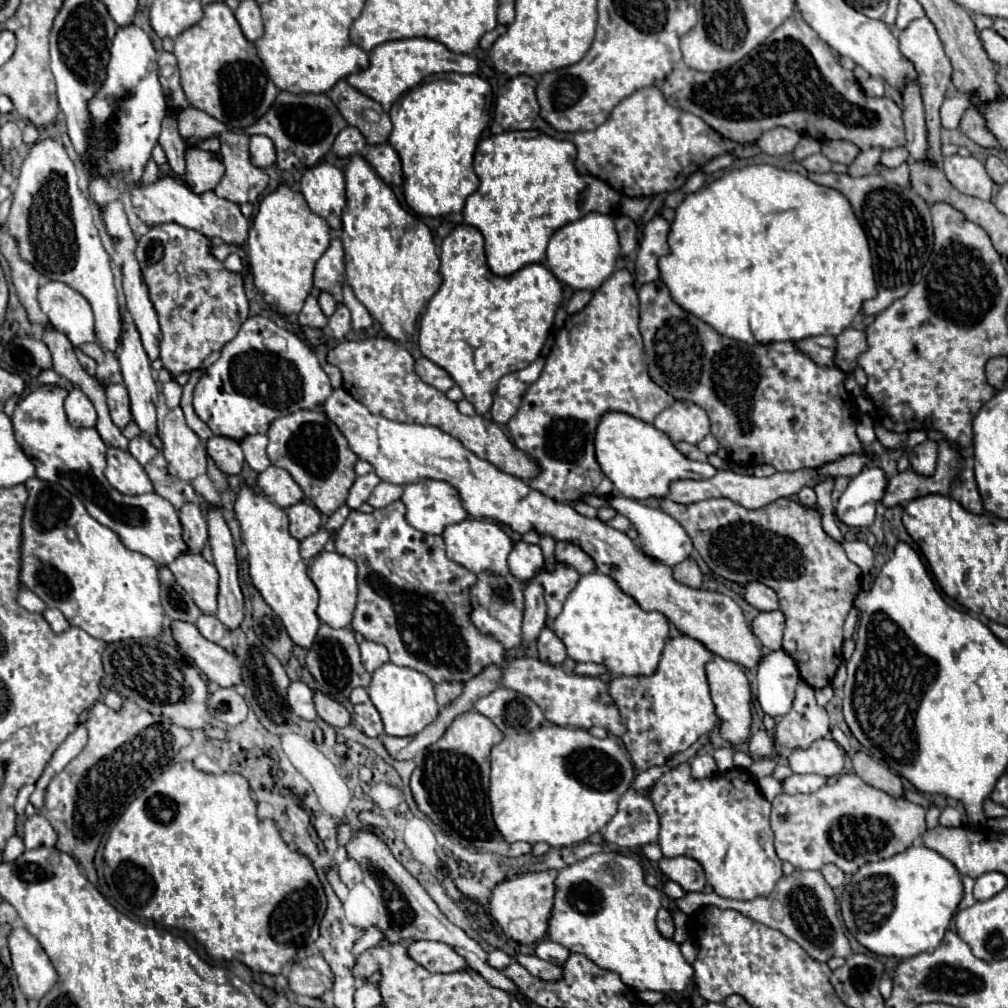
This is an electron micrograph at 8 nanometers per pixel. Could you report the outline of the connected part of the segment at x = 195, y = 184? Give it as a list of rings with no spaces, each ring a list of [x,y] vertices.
[[[189,146],[187,154],[185,154],[185,160],[187,160],[185,182],[195,194],[209,192],[217,186],[217,182],[221,182],[225,168],[215,158],[215,154],[203,152],[195,146]]]

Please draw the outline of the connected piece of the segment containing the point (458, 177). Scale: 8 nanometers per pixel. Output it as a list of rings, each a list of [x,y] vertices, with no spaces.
[[[457,72],[433,74],[425,78],[417,88],[405,92],[393,104],[389,112],[393,122],[389,144],[397,150],[403,162],[403,192],[407,206],[413,212],[421,216],[439,218],[463,210],[467,196],[471,196],[479,188],[479,178],[473,172],[473,154],[481,138],[481,132],[485,130],[491,118],[489,114],[491,106],[493,106],[491,84],[479,78],[477,74],[457,74]]]

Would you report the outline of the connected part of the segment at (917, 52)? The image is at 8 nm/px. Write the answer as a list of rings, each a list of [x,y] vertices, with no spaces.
[[[919,18],[913,20],[901,34],[899,34],[899,48],[905,58],[909,58],[917,72],[919,72],[919,86],[921,86],[921,96],[923,96],[923,106],[925,106],[925,118],[927,118],[927,128],[929,128],[929,158],[941,166],[941,122],[939,122],[939,108],[941,102],[945,100],[945,90],[951,84],[951,62],[943,52],[943,44],[937,36],[935,26],[931,24],[929,18]]]

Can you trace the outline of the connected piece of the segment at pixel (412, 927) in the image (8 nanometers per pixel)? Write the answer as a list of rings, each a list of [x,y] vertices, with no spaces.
[[[369,830],[363,832],[355,832],[351,838],[351,844],[347,846],[347,854],[349,858],[357,860],[357,864],[363,870],[363,882],[365,886],[373,892],[373,896],[377,898],[379,906],[379,918],[375,922],[375,926],[383,932],[383,940],[379,942],[379,946],[387,946],[387,944],[405,944],[411,940],[433,940],[433,942],[445,942],[449,944],[459,956],[465,958],[465,962],[469,964],[471,970],[479,972],[491,986],[501,988],[513,996],[519,994],[519,988],[499,970],[491,968],[487,964],[487,952],[473,940],[469,938],[461,928],[453,926],[437,908],[437,904],[431,900],[431,896],[425,892],[425,888],[395,860],[395,856],[389,852],[389,848],[385,846],[385,842],[381,842],[381,838]]]

